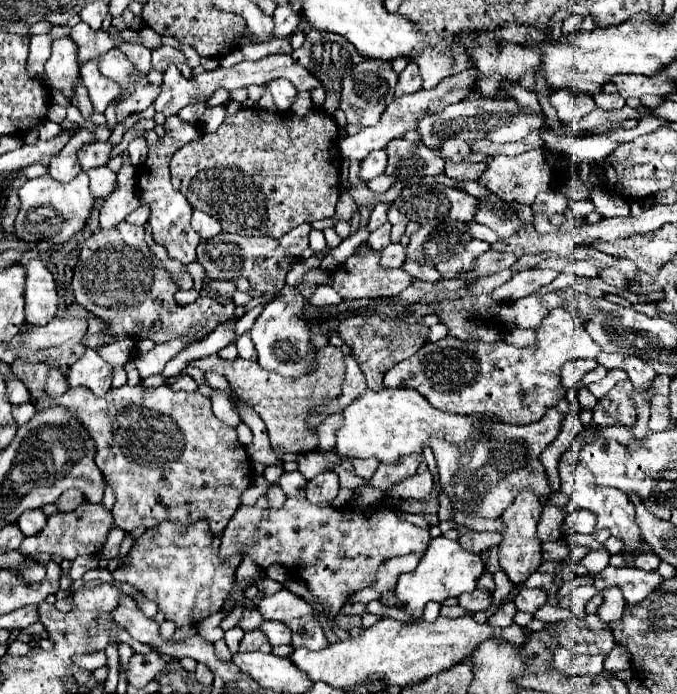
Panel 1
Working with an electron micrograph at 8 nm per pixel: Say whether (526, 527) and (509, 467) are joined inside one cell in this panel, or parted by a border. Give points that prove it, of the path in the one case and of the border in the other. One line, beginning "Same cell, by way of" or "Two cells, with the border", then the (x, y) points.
Two cells, with the border (500, 518), (502, 516), (502, 513), (514, 502), (516, 495), (520, 491), (532, 490), (539, 498), (545, 499)

